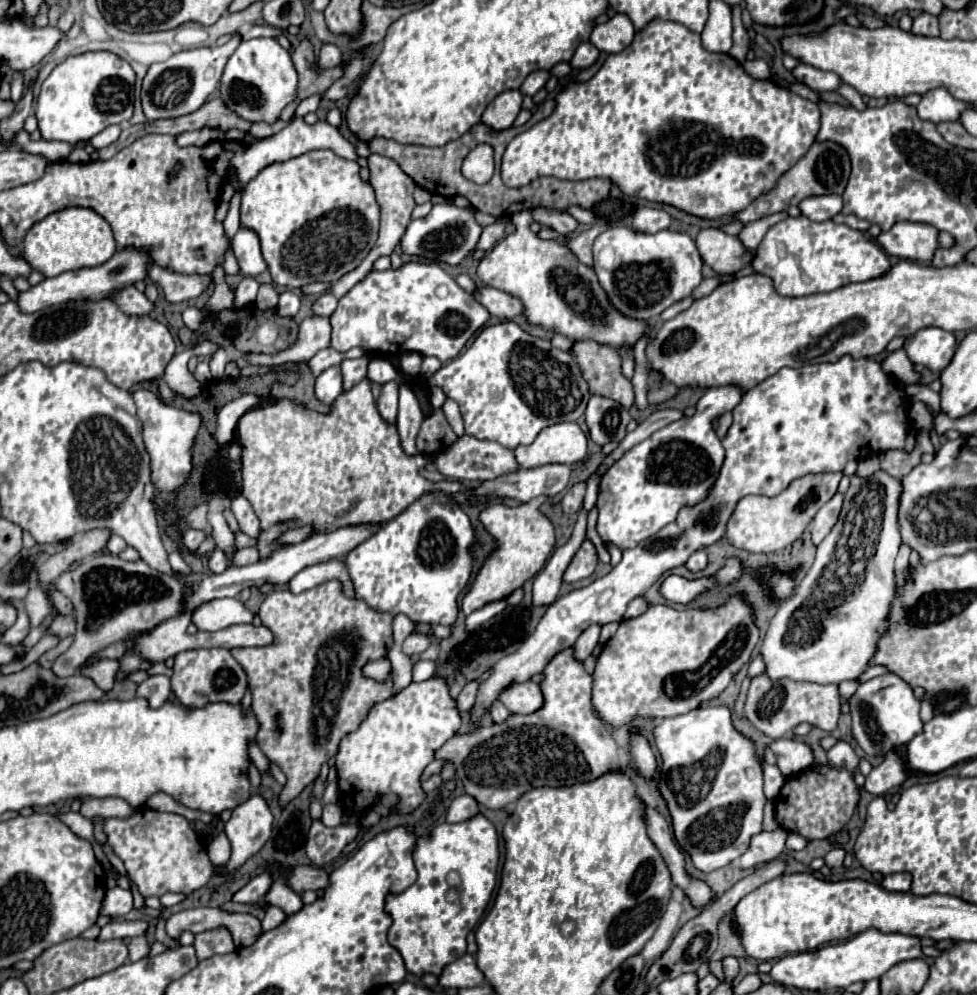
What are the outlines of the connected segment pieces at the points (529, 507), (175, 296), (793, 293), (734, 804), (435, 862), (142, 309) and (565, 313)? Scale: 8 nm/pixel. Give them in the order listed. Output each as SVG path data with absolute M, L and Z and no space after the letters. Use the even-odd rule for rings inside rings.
M545 497L531 499L529 503L521 503L517 507L507 507L503 503L491 503L479 513L479 521L485 531L495 539L495 549L481 565L479 573L471 581L469 589L461 599L461 613L469 615L475 609L505 599L517 587L521 587L527 579L533 579L547 563L555 549L555 529L553 523L541 513Z
M159 267L149 269L149 279L161 285L165 299L170 303L180 303L195 299L207 291L211 275L179 275L163 271Z
M801 215L798 217L788 217L769 227L765 239L757 247L755 259L751 261L751 267L759 275L767 275L773 281L773 287L779 295L785 297L807 297L815 293L831 293L839 287L845 287L849 283L861 283L869 279L883 277L891 269L889 257L871 241L867 239L861 231L851 229L847 225L837 225L835 221L811 221Z
M707 705L697 707L685 715L675 715L663 719L653 731L657 749L663 759L663 777L659 777L661 795L667 799L671 817L673 817L673 831L675 839L681 849L685 849L695 867L699 871L715 871L725 867L733 859L745 853L749 845L749 837L759 833L763 827L763 807L767 797L763 793L763 767L757 759L757 749L753 739L745 737L733 727L731 709L727 705Z
M481 813L473 815L471 819L467 819L463 823L441 823L437 827L433 827L429 835L417 839L415 851L413 851L413 861L415 861L415 867L417 867L417 873L419 873L417 881L401 893L389 893L387 901L385 901L385 911L393 919L393 925L389 929L389 943L403 957L405 967L407 967L409 973L413 973L417 977L433 973L433 975L439 977L443 973L443 967L447 967L447 963L465 955L467 935L481 921L481 917L485 913L485 907L491 899L491 893L493 893L493 887L495 887L497 863L499 863L497 831L495 831L493 823ZM451 871L459 873L459 883L455 887L447 881L447 875ZM451 889L455 889L459 893L457 903L451 903L451 901L445 899L447 891L451 891Z
M125 287L113 301L119 305L119 309L131 317L145 317L155 309L155 303L145 297L145 293L137 291L135 287Z
M530 211L514 213L511 220L516 226L515 233L501 239L477 267L477 275L485 285L519 297L525 305L523 315L529 323L557 331L569 339L593 339L619 349L625 343L633 345L641 337L647 321L627 319L611 307L591 267L577 261L569 247L553 239L541 239L531 231L533 217Z

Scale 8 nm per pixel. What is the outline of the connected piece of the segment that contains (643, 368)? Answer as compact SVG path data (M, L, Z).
M647 337L639 339L635 343L635 375L633 375L633 387L635 387L635 405L643 409L647 405L647 393L649 393L649 375L647 375L647 359L645 359L645 345Z

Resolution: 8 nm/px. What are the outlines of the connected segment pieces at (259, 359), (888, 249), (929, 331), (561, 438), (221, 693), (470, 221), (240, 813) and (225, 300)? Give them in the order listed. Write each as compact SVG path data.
M309 317L299 325L299 339L287 351L277 355L243 355L249 365L285 365L285 363L307 363L317 351L329 347L331 325L327 317Z
M895 223L889 231L879 233L877 245L891 257L929 263L937 249L937 229L927 223Z
M923 327L905 341L903 349L913 363L941 371L949 365L955 353L955 337L939 327Z
M557 423L545 427L531 445L515 449L517 463L533 469L549 463L577 463L587 455L587 437L577 423Z
M193 649L175 655L171 689L177 701L187 709L205 707L209 703L219 703L219 701L239 705L245 687L247 687L247 675L229 649Z
M443 203L443 205L433 205L427 217L409 223L401 239L401 247L409 255L423 255L431 261L459 265L465 257L469 257L477 249L481 231L483 227L475 219L475 207L457 207L451 203Z
M251 793L247 801L235 807L235 811L231 813L231 819L225 823L225 835L229 837L233 847L233 855L227 861L229 871L235 871L241 863L245 863L251 855L255 855L265 845L265 841L271 837L271 825L273 825L273 813L261 793Z
M218 265L212 274L215 281L215 290L213 297L209 297L207 307L213 311L221 311L221 309L235 309L235 293L229 289L227 281L225 281L225 272L222 265Z

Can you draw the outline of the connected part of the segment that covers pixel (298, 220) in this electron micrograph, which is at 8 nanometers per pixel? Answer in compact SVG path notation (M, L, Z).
M307 151L307 155L263 167L263 171L243 187L241 227L255 231L261 247L275 249L277 285L295 289L313 281L335 283L353 271L373 249L379 231L379 205L373 187L359 177L357 161L339 159L333 151Z

